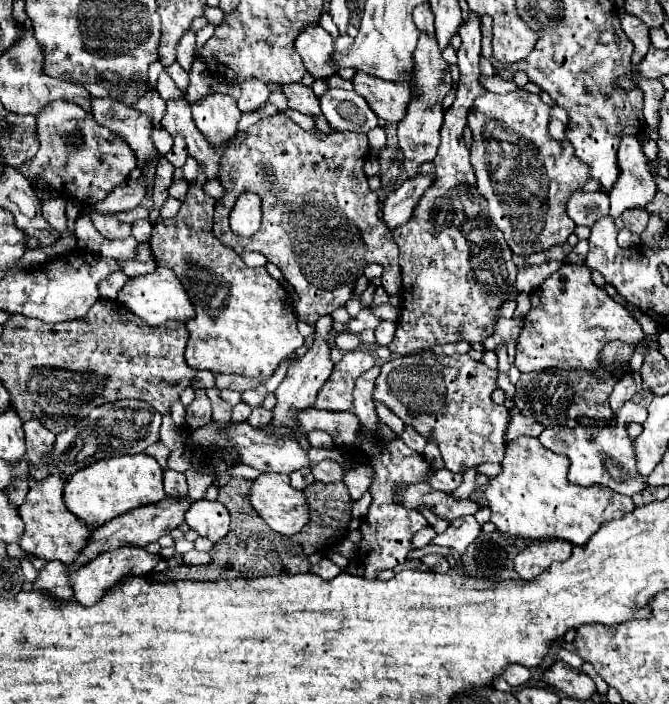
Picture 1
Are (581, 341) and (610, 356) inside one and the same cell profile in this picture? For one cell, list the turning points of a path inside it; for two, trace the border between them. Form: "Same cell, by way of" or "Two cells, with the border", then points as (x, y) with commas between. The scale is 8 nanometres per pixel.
Two cells, with the border (522, 373), (549, 368), (592, 370), (598, 367), (601, 350), (607, 342), (618, 340), (634, 345)

